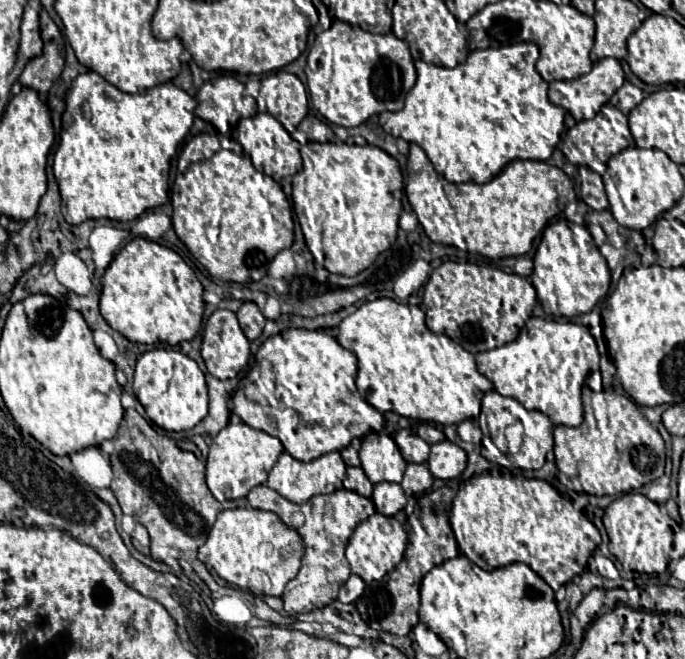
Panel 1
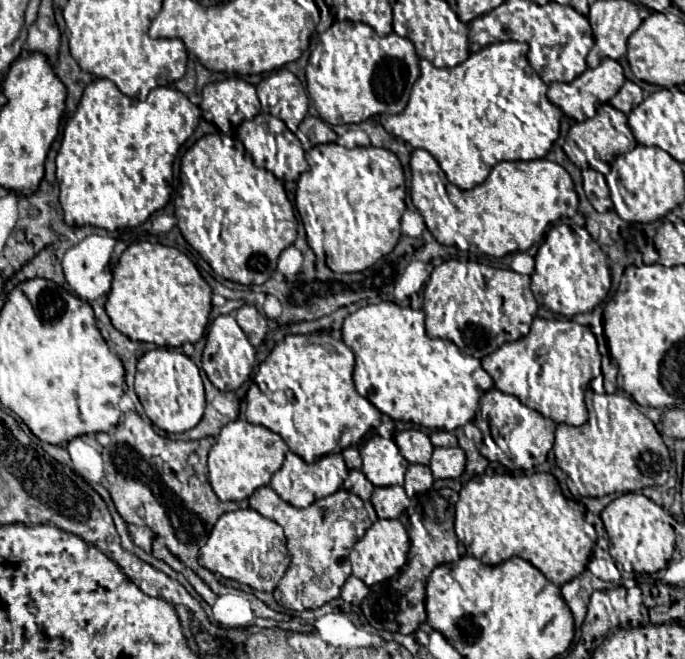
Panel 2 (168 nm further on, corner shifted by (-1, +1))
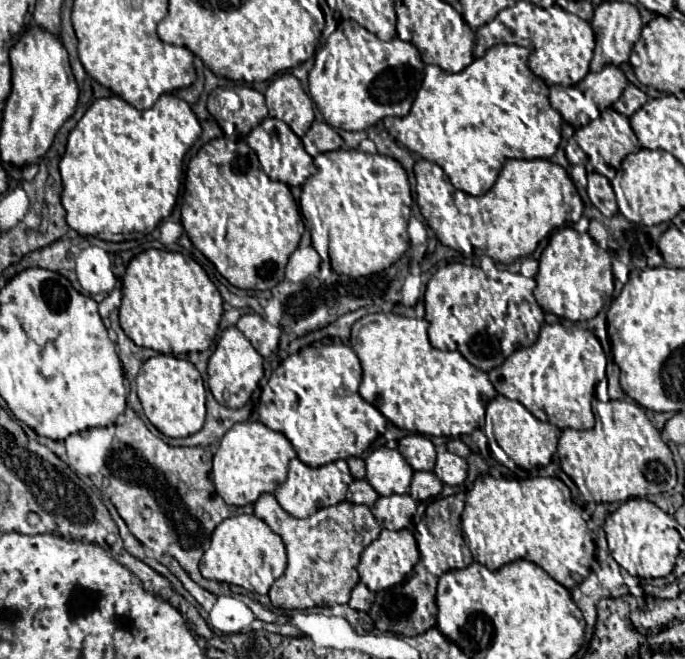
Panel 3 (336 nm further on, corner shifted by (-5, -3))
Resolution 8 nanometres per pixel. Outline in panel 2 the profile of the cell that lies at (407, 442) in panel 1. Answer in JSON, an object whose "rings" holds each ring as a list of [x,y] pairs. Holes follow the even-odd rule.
{"rings":[[[402,430],[396,434],[396,444],[402,452],[402,456],[410,462],[410,464],[428,464],[434,446],[430,444],[428,434],[424,434],[422,430]]]}

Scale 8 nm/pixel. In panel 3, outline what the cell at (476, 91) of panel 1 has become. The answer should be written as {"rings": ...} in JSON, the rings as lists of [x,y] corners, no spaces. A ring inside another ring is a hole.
{"rings":[[[498,44],[456,74],[444,72],[438,66],[426,66],[424,82],[412,104],[410,114],[404,118],[384,120],[388,134],[398,144],[416,152],[424,160],[438,164],[446,172],[454,188],[472,196],[486,194],[494,186],[504,160],[550,158],[560,144],[562,116],[552,110],[548,102],[546,82],[528,68],[528,56],[528,48],[516,44]]]}

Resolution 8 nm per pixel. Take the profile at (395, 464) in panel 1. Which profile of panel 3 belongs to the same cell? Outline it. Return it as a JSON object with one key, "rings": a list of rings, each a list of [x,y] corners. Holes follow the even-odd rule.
{"rings":[[[376,448],[365,458],[366,480],[380,496],[408,494],[414,470],[398,450]]]}

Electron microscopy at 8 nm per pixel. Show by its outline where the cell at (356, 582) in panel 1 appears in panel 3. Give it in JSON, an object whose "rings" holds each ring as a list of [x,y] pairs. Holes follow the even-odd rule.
{"rings":[[[362,582],[352,590],[352,598],[348,602],[350,608],[354,610],[362,610],[362,612],[368,612],[370,606],[374,602],[374,592],[370,592]]]}

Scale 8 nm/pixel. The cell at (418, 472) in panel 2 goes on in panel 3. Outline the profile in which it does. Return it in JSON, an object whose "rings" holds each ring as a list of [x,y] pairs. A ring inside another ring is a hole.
{"rings":[[[414,472],[412,478],[412,494],[418,500],[426,500],[426,498],[434,498],[442,492],[442,482],[432,474],[432,472]]]}

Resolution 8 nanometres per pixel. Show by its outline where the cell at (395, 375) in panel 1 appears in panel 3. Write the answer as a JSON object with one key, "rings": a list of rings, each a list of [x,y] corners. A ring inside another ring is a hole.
{"rings":[[[368,314],[364,318],[360,318],[354,326],[352,326],[352,336],[350,336],[350,346],[354,348],[356,356],[360,358],[362,362],[362,370],[364,370],[364,376],[362,376],[362,384],[360,384],[360,396],[370,402],[372,406],[376,406],[392,424],[396,424],[398,428],[404,428],[404,430],[410,430],[410,432],[418,432],[418,434],[426,434],[426,436],[446,436],[446,438],[458,438],[458,436],[464,436],[464,434],[470,434],[472,430],[476,428],[482,428],[484,426],[484,412],[486,412],[486,404],[496,396],[496,390],[488,378],[486,372],[474,368],[472,364],[466,362],[466,358],[460,354],[460,352],[442,352],[438,348],[434,348],[430,342],[428,342],[428,322],[426,320],[418,320],[418,318],[406,318],[406,316],[398,316],[398,314]]]}

